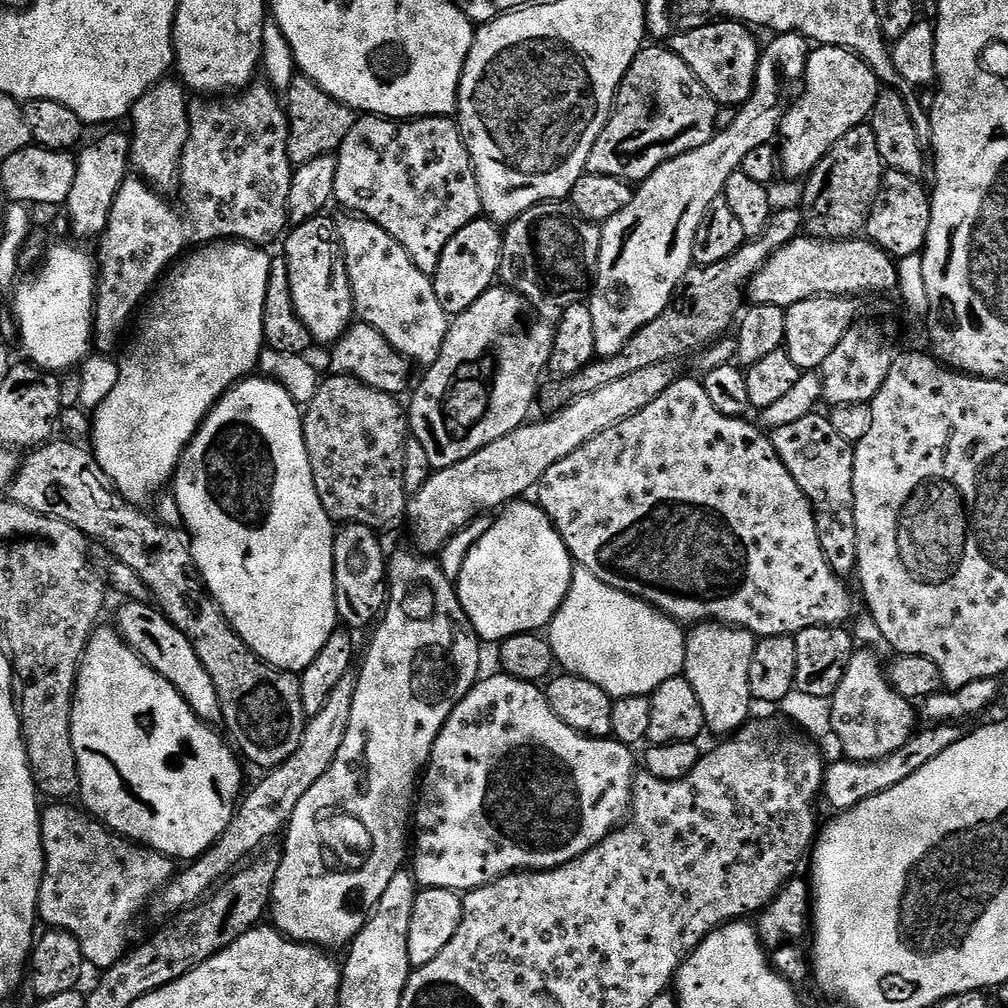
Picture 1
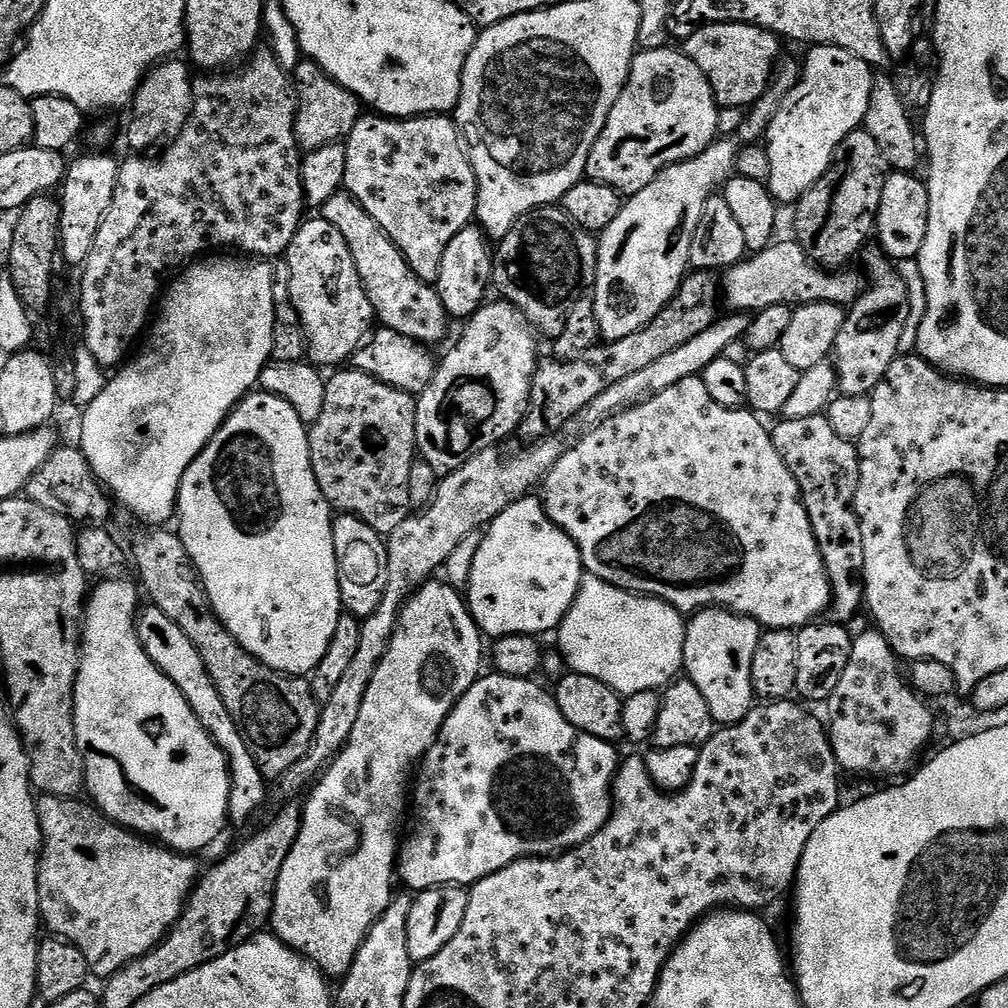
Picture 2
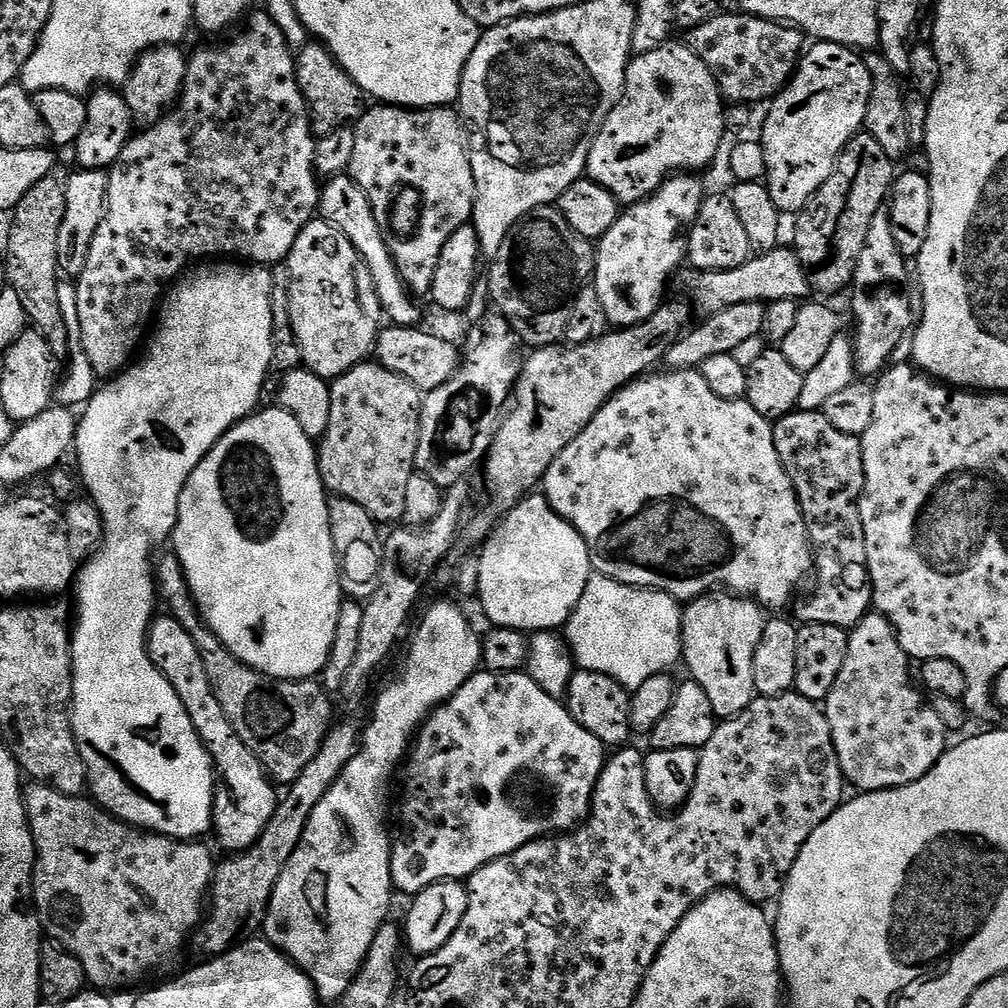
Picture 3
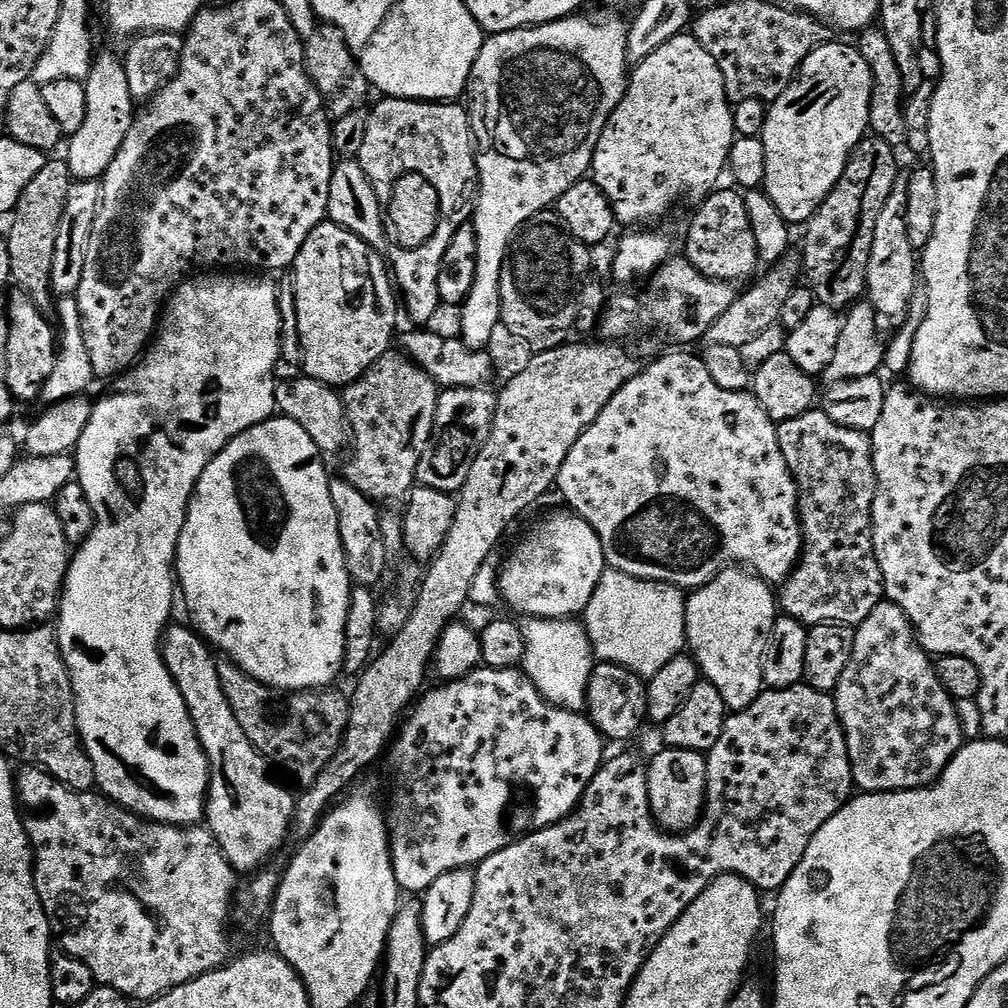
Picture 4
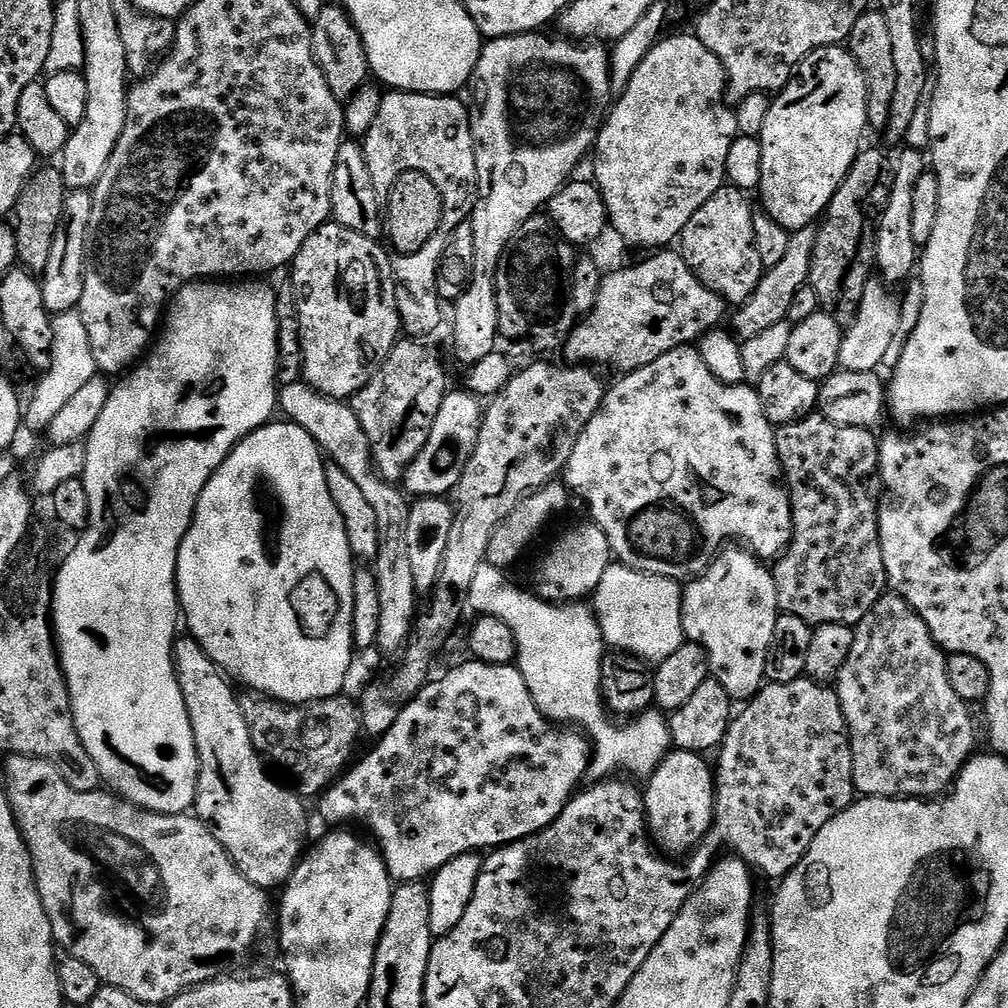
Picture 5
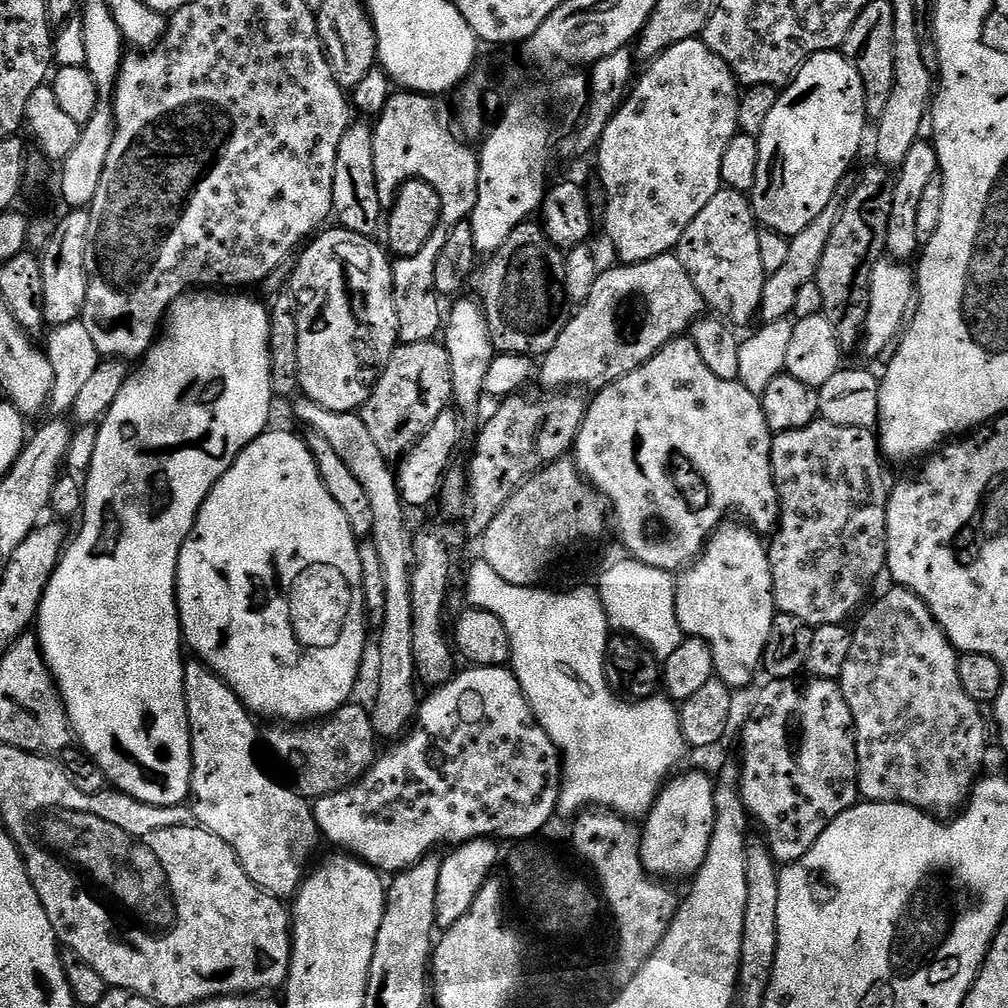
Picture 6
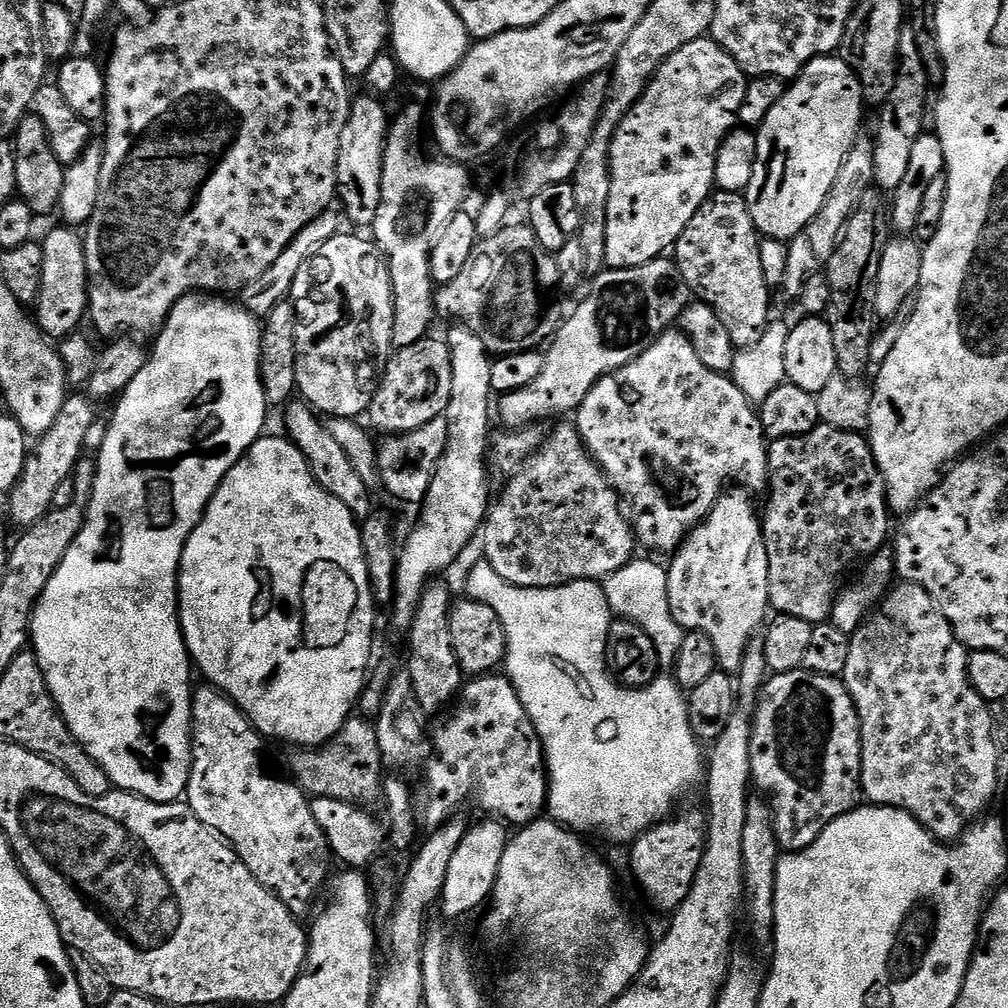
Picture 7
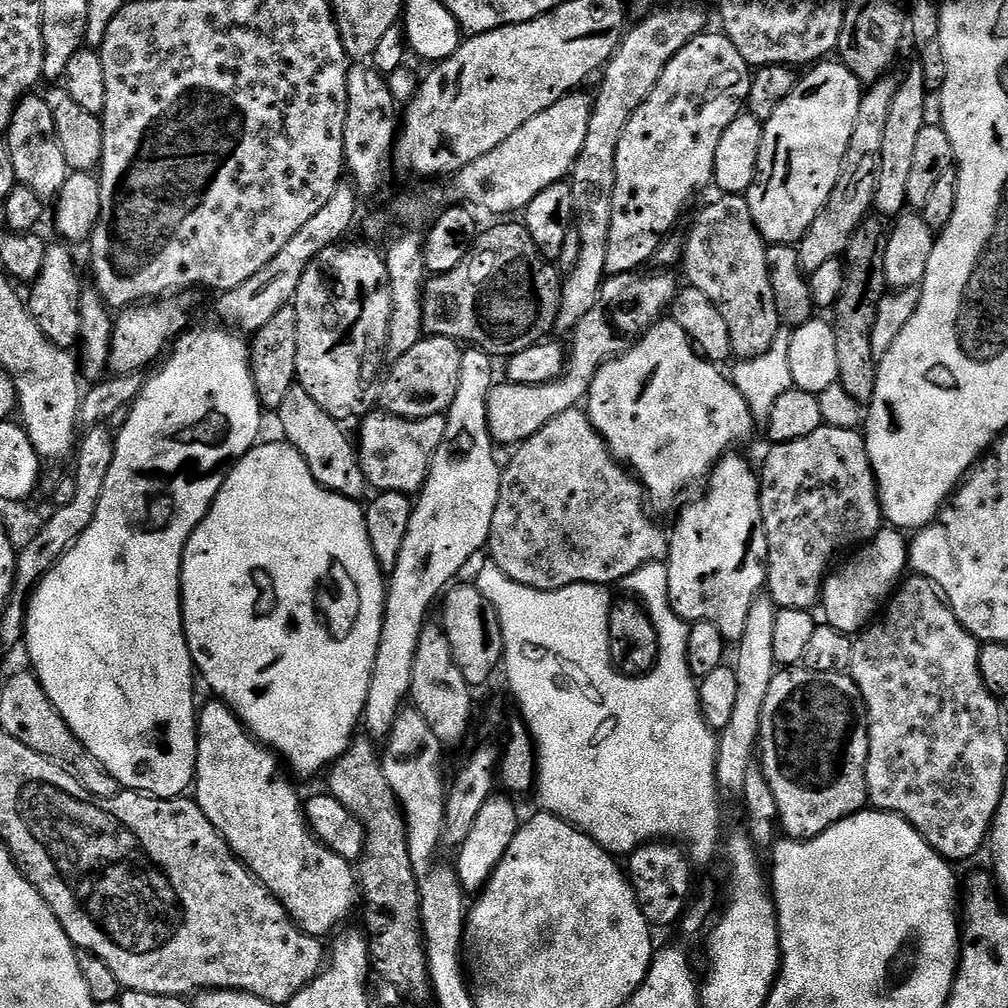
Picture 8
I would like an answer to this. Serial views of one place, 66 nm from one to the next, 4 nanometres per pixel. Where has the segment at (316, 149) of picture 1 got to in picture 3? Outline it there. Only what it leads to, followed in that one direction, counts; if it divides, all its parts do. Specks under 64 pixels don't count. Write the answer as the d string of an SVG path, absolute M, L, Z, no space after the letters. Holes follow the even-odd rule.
M309 42L299 49L296 56L296 81L308 103L312 117L312 130L317 137L324 137L339 128L355 125L366 111L366 97L362 86L342 70L327 48L319 42Z

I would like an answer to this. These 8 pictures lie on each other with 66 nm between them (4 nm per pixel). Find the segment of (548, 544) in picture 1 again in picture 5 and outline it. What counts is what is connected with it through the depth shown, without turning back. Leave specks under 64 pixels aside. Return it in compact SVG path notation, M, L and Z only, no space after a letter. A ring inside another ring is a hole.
M585 522L581 528L566 533L545 554L544 561L536 572L535 595L553 604L583 601L595 593L598 582L602 582L602 574L606 574L609 563L610 553L604 531L591 522Z

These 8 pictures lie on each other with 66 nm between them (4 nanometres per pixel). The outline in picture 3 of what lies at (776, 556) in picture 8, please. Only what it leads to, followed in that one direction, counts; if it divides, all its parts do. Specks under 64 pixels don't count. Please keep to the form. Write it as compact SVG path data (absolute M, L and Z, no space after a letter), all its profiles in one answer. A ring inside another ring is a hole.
M794 411L789 416L772 424L774 446L778 450L778 458L788 472L792 489L800 503L804 515L804 525L808 531L808 543L812 546L812 562L816 589L800 605L797 603L795 619L800 624L821 624L822 626L838 626L851 630L868 615L873 607L872 579L868 573L866 558L866 534L862 530L860 517L860 495L864 489L864 467L862 466L862 446L859 436L842 434L842 430L834 430L823 411Z

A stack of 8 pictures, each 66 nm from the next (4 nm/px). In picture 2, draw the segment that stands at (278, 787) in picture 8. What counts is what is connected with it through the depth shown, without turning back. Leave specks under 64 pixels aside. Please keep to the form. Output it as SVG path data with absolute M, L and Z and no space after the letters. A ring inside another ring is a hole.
M151 606L141 607L136 617L136 637L152 659L152 664L178 686L182 698L194 710L194 718L202 722L202 726L210 734L210 738L223 750L228 758L228 772L232 776L230 782L230 798L228 799L229 821L248 820L260 808L264 800L264 784L266 777L254 762L242 734L238 734L238 726L234 726L234 718L230 718L230 710L226 710L226 702L222 702L222 694L218 694L218 686L214 686L214 678L210 678L210 670L206 670L206 662L194 650L190 638L182 634L176 623L170 622L162 610Z

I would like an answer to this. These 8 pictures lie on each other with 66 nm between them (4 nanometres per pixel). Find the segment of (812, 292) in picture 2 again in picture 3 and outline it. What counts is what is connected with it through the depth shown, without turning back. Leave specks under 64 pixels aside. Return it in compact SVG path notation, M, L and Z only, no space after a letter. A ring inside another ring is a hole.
M777 246L769 252L753 255L745 264L734 270L696 274L696 277L688 284L689 290L692 291L690 303L693 309L701 317L707 318L718 314L718 310L726 310L742 302L764 304L774 300L803 301L805 299L803 296L810 292L808 275L804 272L804 263L797 258L791 247L784 247Z

